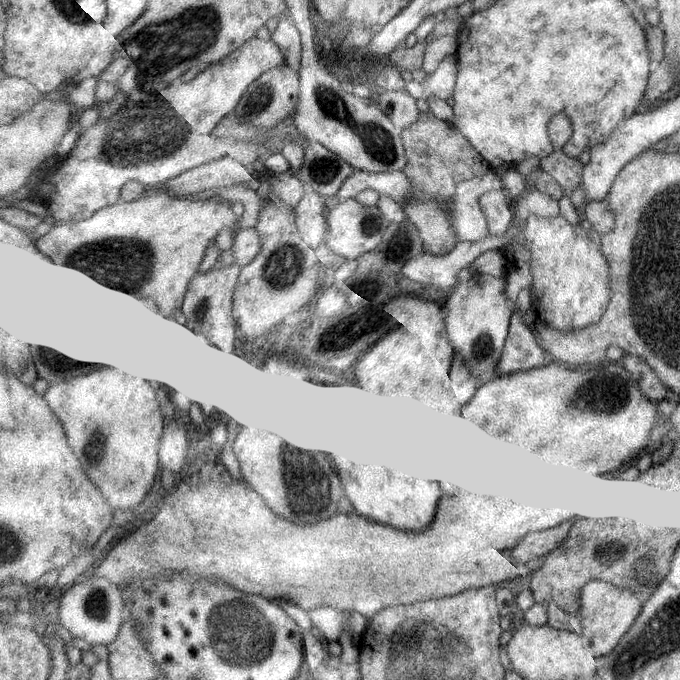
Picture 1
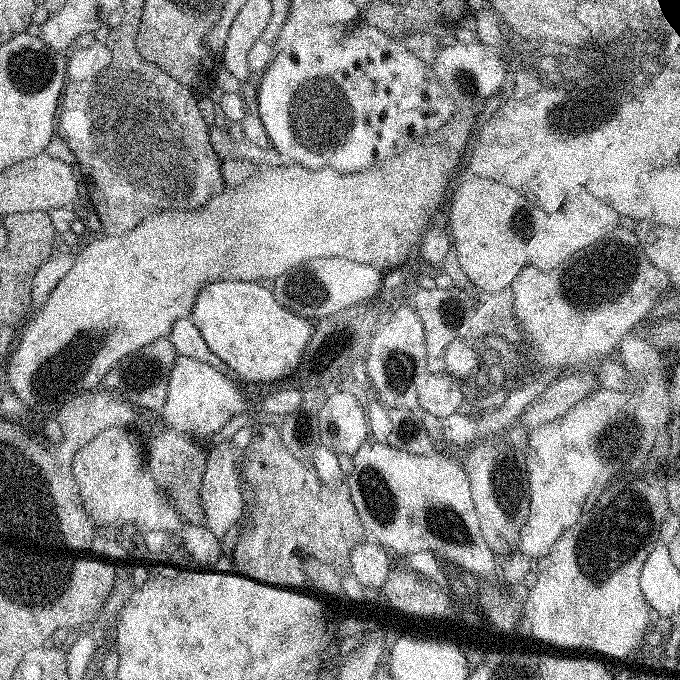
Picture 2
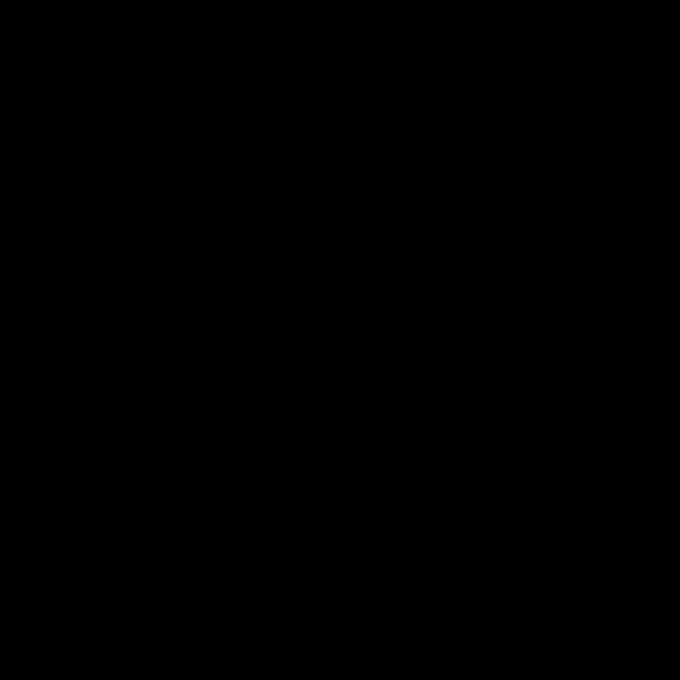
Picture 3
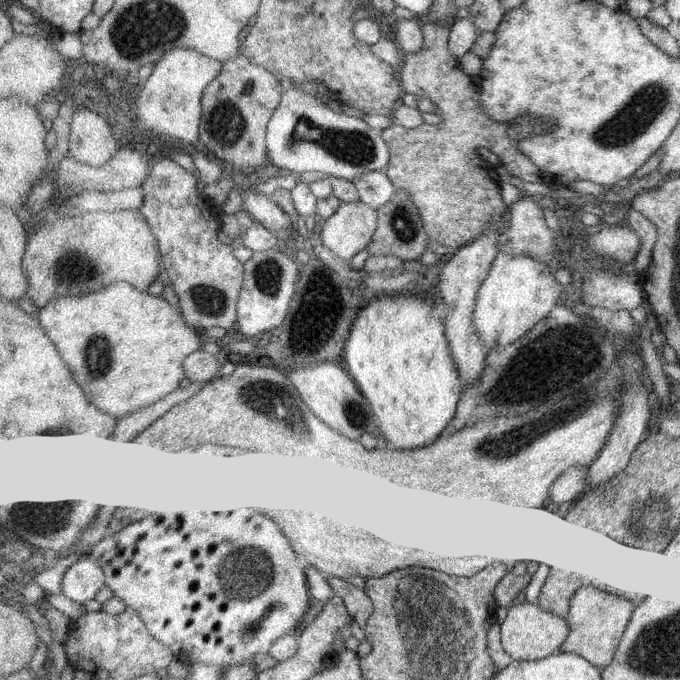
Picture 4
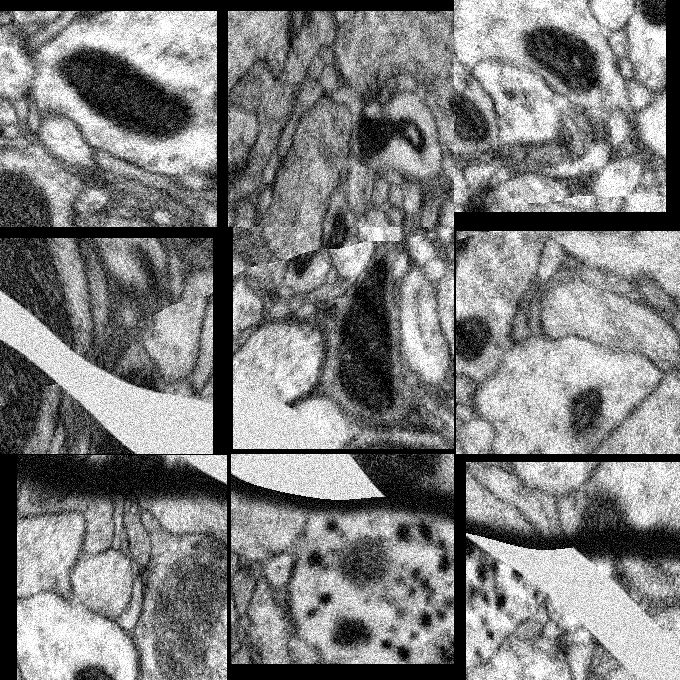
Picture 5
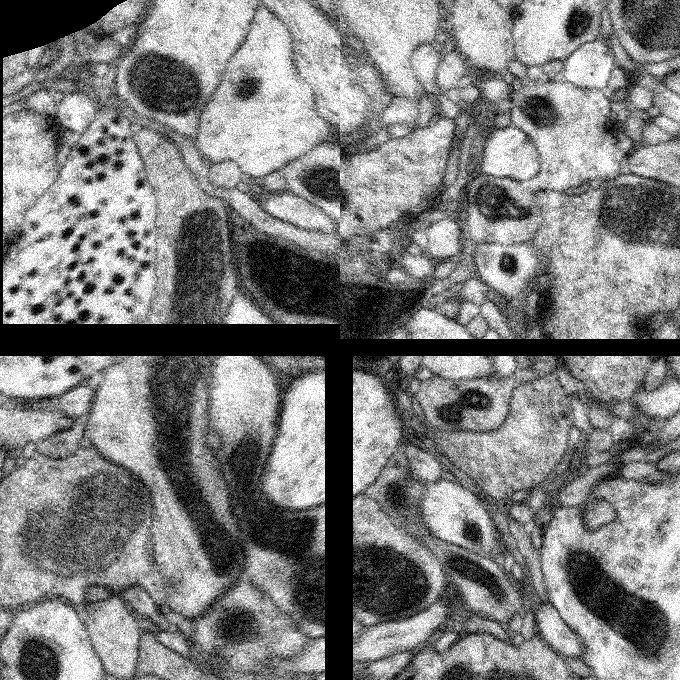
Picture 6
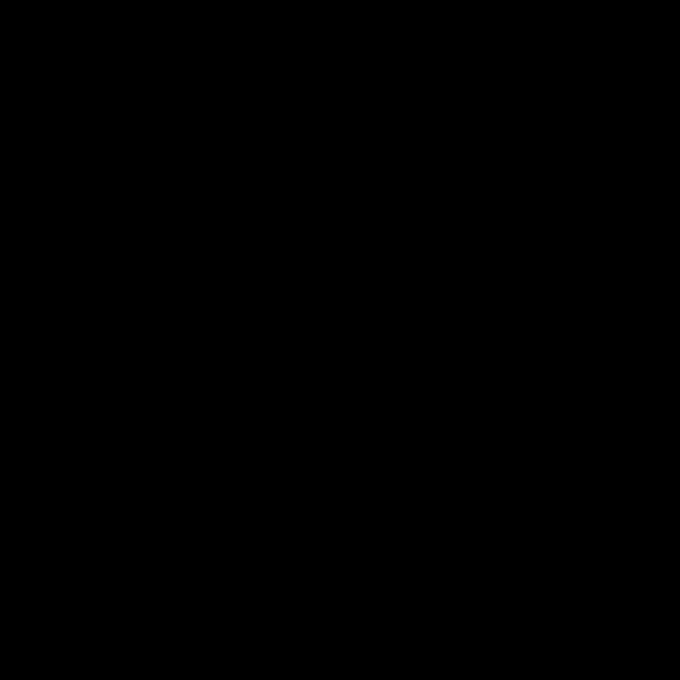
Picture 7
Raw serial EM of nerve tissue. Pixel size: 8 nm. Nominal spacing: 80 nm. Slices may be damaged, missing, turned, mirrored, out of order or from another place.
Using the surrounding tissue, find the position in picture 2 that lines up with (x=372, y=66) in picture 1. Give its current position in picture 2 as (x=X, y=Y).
(x=426, y=599)

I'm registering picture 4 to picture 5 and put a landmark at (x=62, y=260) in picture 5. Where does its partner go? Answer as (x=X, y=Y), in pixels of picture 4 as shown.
(x=672, y=274)

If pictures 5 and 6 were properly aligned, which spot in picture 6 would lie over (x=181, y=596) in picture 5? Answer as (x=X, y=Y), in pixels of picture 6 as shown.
(x=94, y=538)

